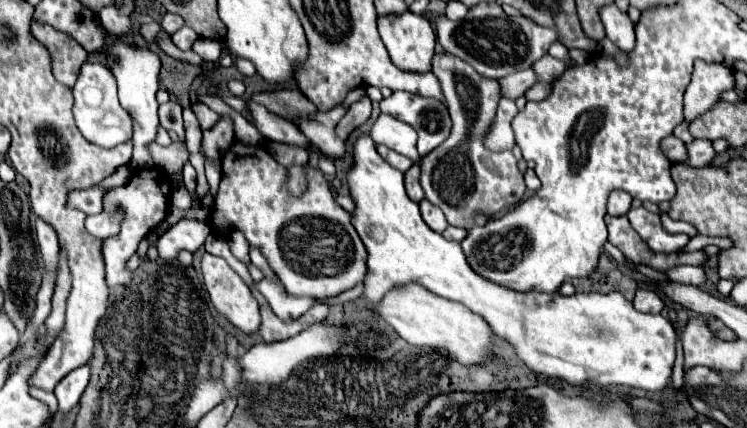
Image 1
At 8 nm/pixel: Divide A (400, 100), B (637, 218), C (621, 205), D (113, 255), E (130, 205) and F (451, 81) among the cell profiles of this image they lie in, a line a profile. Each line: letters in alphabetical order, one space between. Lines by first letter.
A
B
C
D E
F

